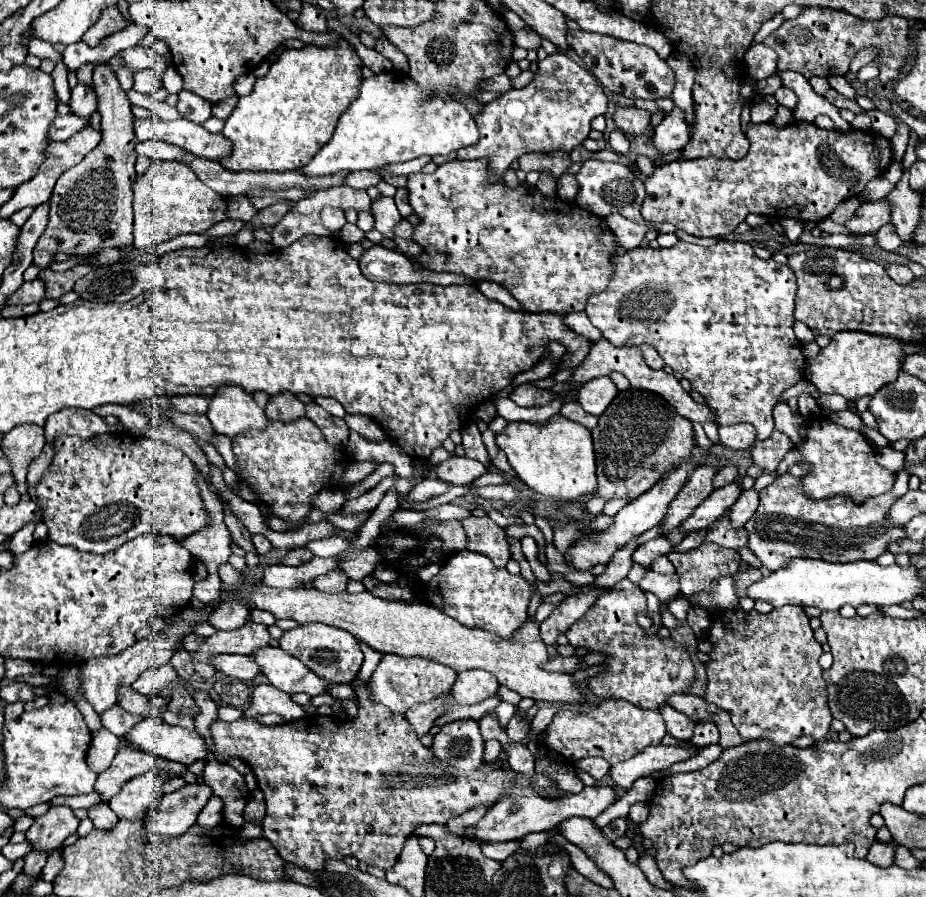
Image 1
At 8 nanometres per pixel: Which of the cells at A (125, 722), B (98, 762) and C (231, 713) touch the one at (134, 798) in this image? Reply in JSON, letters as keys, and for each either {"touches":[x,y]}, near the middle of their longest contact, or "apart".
{"A":"apart","B":"apart","C":"apart"}

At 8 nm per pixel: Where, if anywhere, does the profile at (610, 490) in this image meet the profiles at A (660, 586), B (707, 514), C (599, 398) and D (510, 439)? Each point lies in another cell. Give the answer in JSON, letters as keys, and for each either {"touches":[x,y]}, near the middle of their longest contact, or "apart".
{"A":"apart","B":"apart","C":{"touches":[608,404]},"D":{"touches":[595,462]}}

